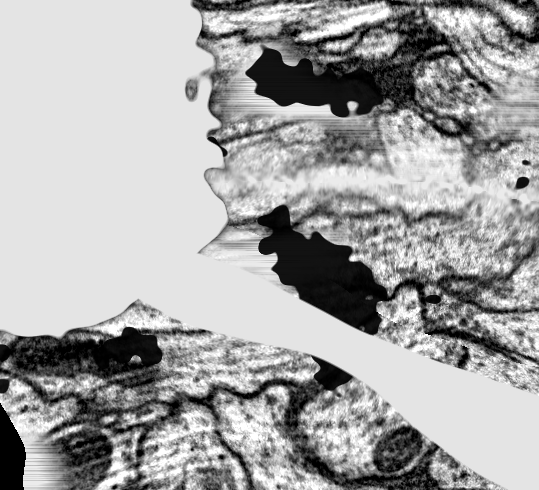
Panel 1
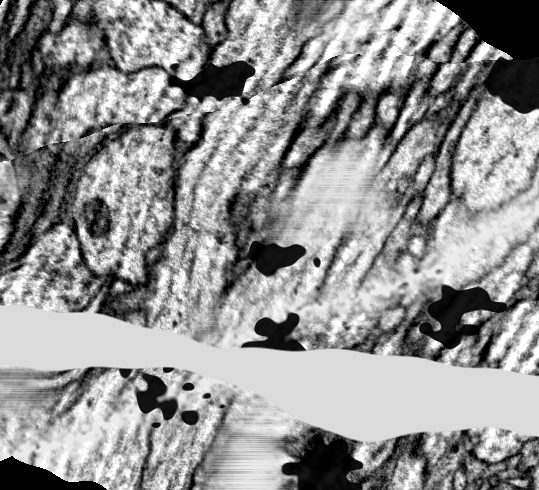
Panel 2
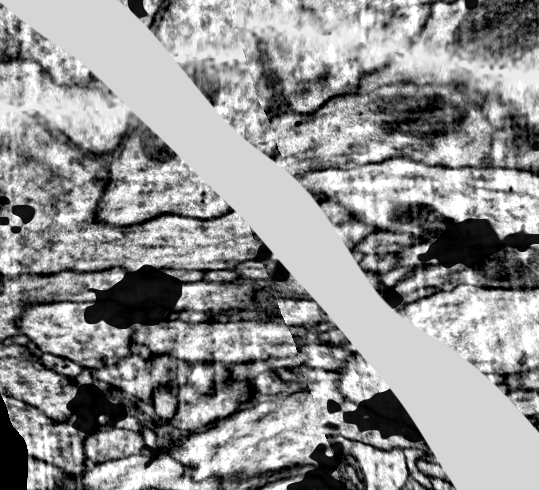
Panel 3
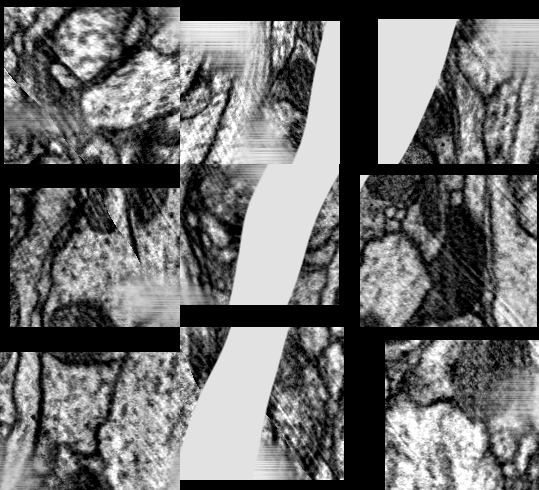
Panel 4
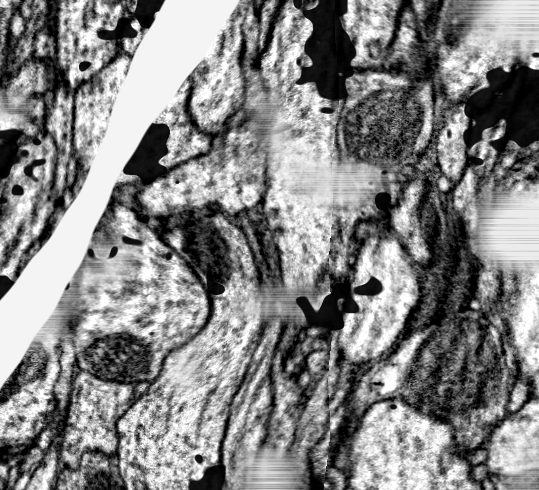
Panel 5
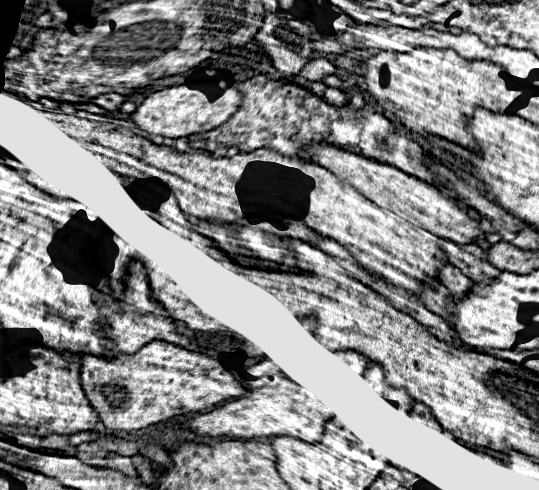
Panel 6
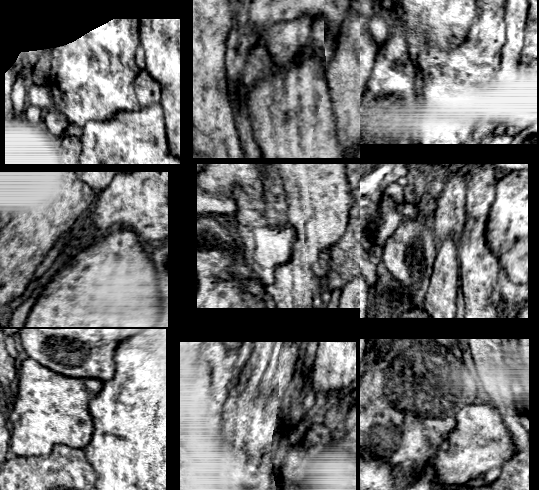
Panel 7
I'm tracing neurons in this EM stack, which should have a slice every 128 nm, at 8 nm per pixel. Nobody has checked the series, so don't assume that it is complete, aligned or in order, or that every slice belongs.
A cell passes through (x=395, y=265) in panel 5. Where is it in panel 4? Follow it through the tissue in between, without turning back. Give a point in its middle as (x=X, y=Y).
(x=389, y=285)

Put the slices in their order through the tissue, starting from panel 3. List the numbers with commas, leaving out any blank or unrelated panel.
3, 1, 2, 6, 7, 5, 4

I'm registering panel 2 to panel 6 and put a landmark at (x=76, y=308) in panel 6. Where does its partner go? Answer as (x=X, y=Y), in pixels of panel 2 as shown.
(x=129, y=306)

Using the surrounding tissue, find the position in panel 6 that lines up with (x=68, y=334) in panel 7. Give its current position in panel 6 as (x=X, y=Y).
(x=133, y=392)

